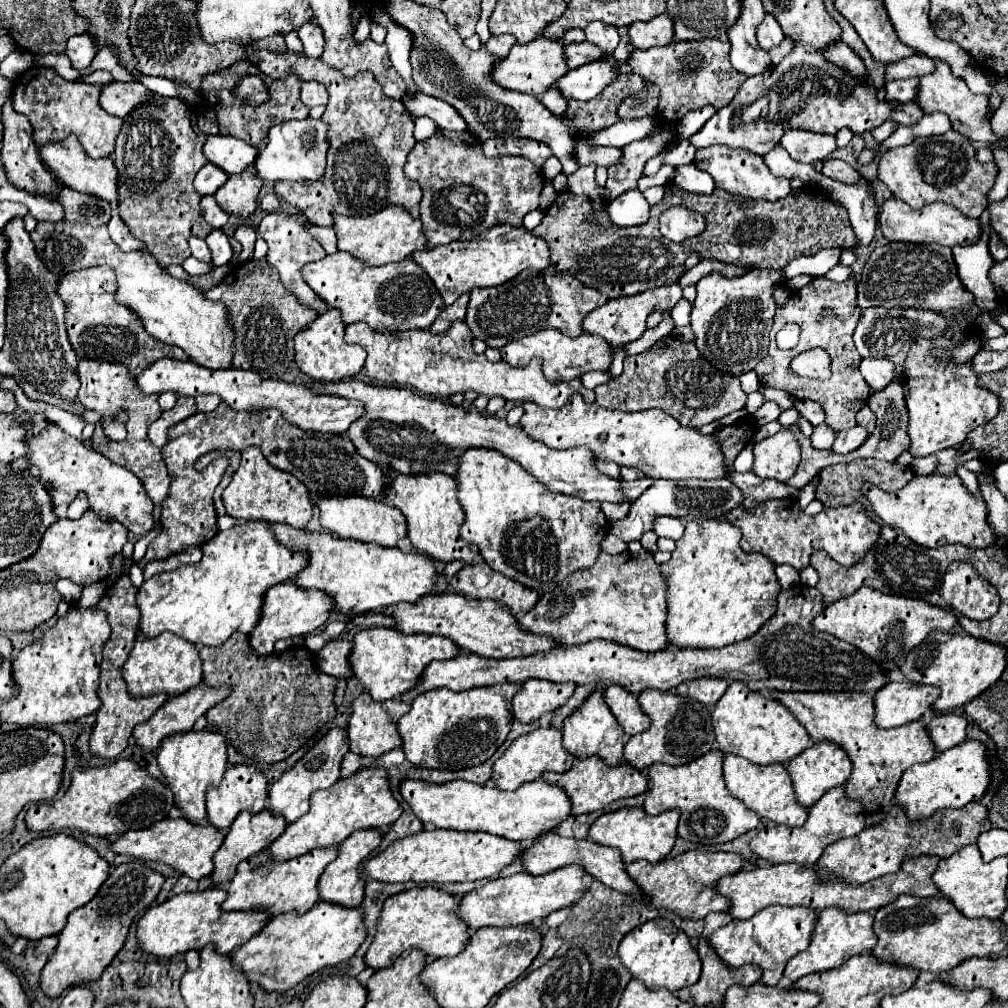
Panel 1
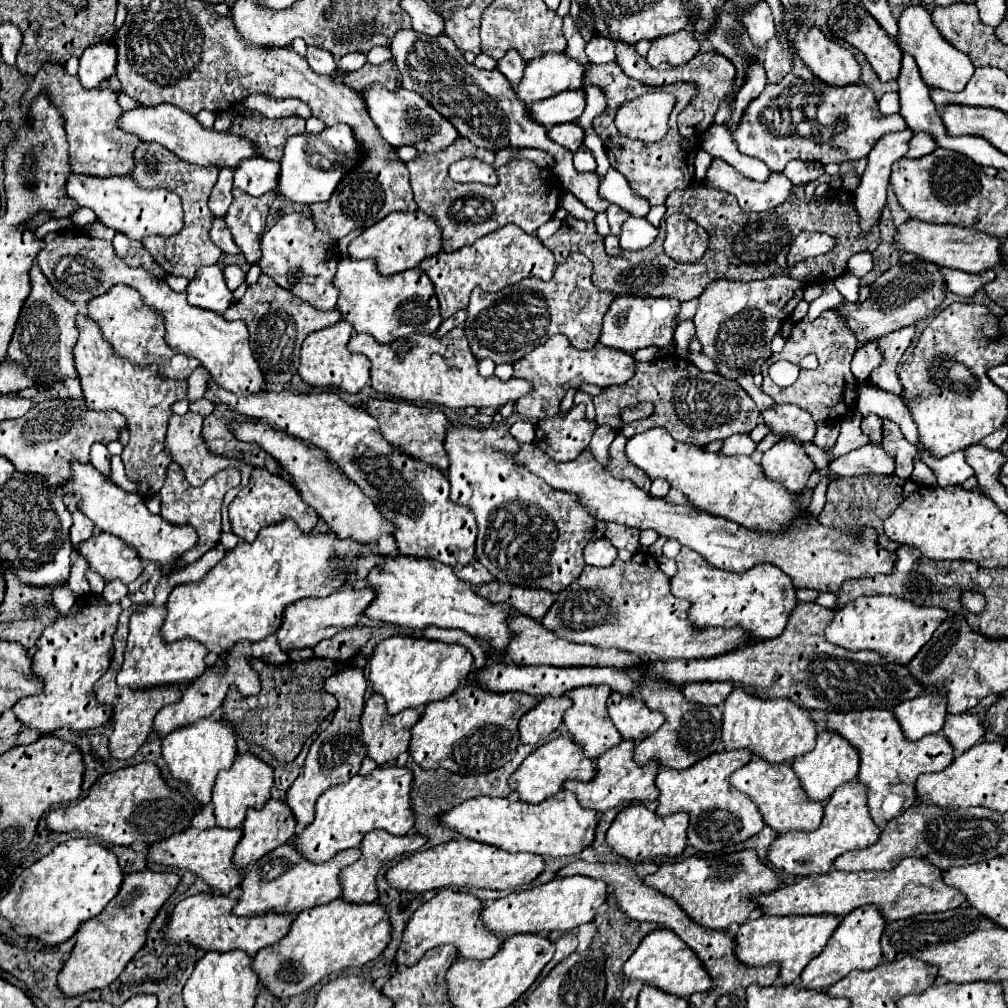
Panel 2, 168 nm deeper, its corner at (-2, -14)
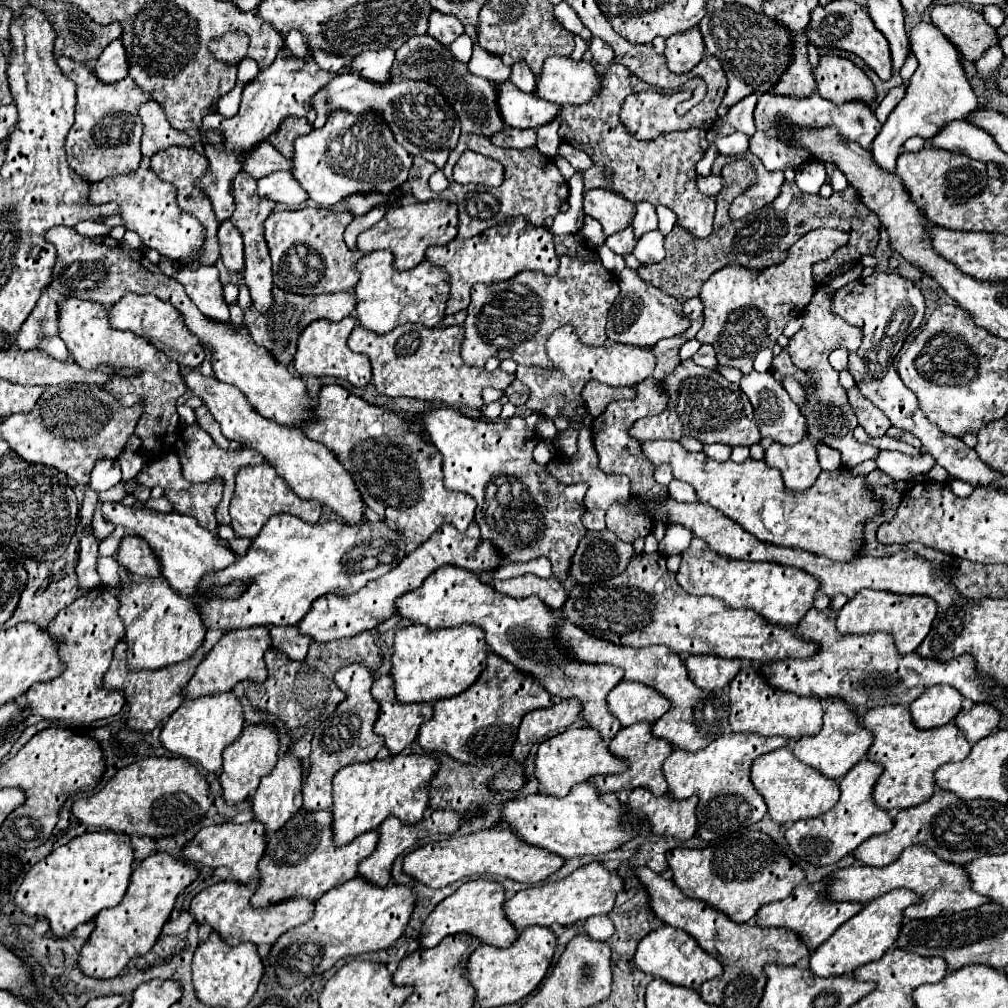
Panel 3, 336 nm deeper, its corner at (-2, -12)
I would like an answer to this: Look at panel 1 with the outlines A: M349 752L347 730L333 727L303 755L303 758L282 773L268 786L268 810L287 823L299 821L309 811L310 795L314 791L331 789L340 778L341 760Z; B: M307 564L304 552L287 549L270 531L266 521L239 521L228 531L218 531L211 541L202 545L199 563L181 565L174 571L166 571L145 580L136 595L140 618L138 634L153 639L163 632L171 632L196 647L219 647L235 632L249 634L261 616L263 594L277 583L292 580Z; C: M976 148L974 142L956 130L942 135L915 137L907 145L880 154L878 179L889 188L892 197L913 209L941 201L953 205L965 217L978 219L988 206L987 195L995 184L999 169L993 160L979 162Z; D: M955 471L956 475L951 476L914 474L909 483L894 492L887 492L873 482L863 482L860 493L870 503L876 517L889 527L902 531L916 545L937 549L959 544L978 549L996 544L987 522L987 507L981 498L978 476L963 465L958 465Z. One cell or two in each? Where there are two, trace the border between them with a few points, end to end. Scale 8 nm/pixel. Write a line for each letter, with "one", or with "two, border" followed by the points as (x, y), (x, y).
A: one
B: one
C: one
D: two, border (956, 473), (963, 486), (975, 497), (980, 498)

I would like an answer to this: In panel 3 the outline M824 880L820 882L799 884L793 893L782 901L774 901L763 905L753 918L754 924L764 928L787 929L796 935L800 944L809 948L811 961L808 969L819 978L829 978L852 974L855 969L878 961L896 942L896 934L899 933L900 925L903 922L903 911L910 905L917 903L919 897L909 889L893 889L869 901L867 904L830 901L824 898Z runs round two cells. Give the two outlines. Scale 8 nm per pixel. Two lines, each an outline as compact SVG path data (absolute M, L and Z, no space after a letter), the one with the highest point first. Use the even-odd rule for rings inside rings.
M824 880L817 883L805 881L804 884L799 884L786 899L763 905L753 918L754 924L764 928L787 929L788 932L796 935L800 944L809 948L809 952L814 952L819 945L831 938L840 925L843 925L864 907L862 903L830 901L824 898L824 887Z
M893 889L864 904L861 911L845 921L831 935L831 938L819 945L814 952L810 952L811 961L808 969L819 978L829 978L852 974L855 969L878 961L896 942L903 922L903 911L910 905L917 903L919 897L909 889Z

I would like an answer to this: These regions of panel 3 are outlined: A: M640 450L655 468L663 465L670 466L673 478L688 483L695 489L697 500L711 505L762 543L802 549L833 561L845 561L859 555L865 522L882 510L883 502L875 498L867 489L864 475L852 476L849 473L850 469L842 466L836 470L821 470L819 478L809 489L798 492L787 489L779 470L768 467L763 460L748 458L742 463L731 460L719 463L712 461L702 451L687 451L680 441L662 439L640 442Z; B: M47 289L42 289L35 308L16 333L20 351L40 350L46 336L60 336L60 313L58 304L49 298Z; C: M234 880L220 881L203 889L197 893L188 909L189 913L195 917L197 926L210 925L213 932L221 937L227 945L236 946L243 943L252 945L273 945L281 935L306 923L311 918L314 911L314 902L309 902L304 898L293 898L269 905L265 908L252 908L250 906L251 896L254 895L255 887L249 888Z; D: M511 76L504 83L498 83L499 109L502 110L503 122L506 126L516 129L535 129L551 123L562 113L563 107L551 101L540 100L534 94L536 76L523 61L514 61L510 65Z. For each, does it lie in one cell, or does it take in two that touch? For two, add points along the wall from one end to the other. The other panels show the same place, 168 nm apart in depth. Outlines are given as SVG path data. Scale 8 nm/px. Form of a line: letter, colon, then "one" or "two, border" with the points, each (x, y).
A: one
B: one
C: one
D: two, border (507, 80), (520, 90), (533, 93)

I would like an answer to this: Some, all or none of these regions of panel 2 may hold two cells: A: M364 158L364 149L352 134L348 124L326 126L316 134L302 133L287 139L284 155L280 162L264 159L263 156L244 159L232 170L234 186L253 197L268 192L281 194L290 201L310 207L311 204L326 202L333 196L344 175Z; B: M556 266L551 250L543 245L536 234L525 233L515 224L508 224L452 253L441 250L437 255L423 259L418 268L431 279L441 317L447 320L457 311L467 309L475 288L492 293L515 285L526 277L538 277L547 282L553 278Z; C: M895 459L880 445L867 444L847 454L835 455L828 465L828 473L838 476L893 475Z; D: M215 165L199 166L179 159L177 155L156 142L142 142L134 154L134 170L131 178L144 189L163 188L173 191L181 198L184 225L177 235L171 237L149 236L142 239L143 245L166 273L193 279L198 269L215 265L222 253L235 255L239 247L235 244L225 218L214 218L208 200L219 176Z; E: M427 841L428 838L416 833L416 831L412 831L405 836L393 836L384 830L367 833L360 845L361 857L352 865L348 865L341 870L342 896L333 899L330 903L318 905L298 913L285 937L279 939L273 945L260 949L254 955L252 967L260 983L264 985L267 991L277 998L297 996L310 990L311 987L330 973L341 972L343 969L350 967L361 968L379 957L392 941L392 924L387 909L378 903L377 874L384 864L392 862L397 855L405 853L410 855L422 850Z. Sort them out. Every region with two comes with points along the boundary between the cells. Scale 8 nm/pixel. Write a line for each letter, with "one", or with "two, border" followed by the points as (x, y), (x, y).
A: two, border (280, 162), (278, 177), (277, 192)
B: one
C: one
D: two, border (214, 218), (209, 237), (222, 252)
E: two, border (341, 898), (355, 903), (377, 902)

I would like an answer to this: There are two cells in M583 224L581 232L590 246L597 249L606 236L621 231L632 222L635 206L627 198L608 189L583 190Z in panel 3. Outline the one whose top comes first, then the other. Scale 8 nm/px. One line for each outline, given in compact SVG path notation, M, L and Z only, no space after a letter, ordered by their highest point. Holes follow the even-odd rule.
M608 189L583 190L583 212L601 224L605 236L621 231L632 222L635 206L627 198Z
M586 214L583 216L581 232L583 232L583 235L587 238L590 246L596 249L605 242L606 236L601 224L599 224L599 221L595 218L590 217L590 215Z

